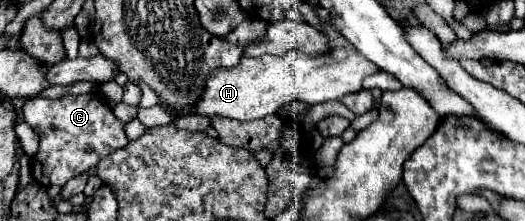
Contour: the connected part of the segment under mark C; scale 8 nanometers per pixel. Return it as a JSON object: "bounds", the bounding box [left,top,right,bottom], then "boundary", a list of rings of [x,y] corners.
{"bounds":[23,95,129,187],"boundary":[[[67,95],[67,97],[55,99],[55,101],[35,97],[25,103],[23,115],[25,115],[25,121],[33,127],[33,131],[41,137],[39,151],[33,157],[33,163],[35,163],[33,165],[33,179],[39,181],[43,187],[65,185],[69,179],[73,179],[89,169],[95,169],[103,157],[107,157],[109,153],[113,153],[129,143],[123,123],[113,115],[113,109],[103,101],[103,97],[99,97],[99,101],[95,101],[93,95],[79,95],[79,97]]]}

